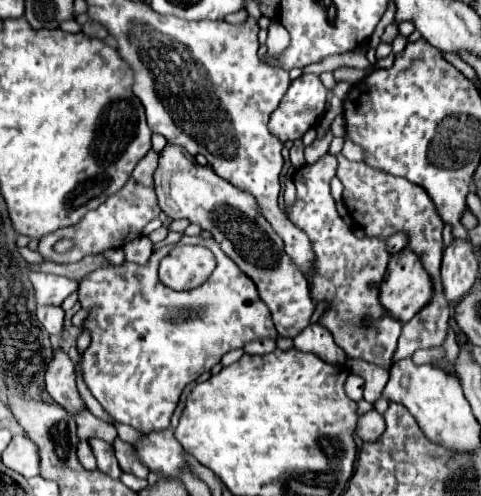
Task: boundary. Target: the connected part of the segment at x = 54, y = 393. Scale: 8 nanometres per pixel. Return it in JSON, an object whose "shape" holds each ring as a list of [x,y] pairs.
{"shape":[[[56,354],[46,370],[46,390],[54,402],[66,408],[70,414],[82,414],[86,404],[76,388],[74,362],[66,354]]]}

